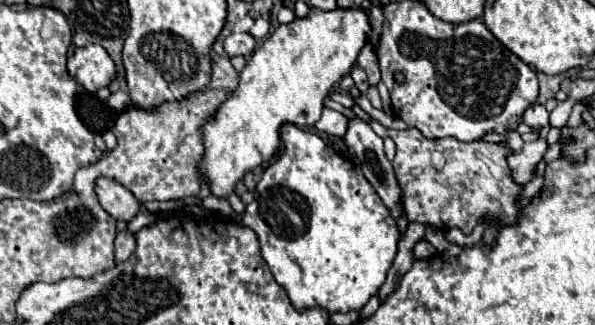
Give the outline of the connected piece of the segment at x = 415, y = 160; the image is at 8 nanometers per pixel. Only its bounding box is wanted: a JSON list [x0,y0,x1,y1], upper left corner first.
[388,127,524,235]

